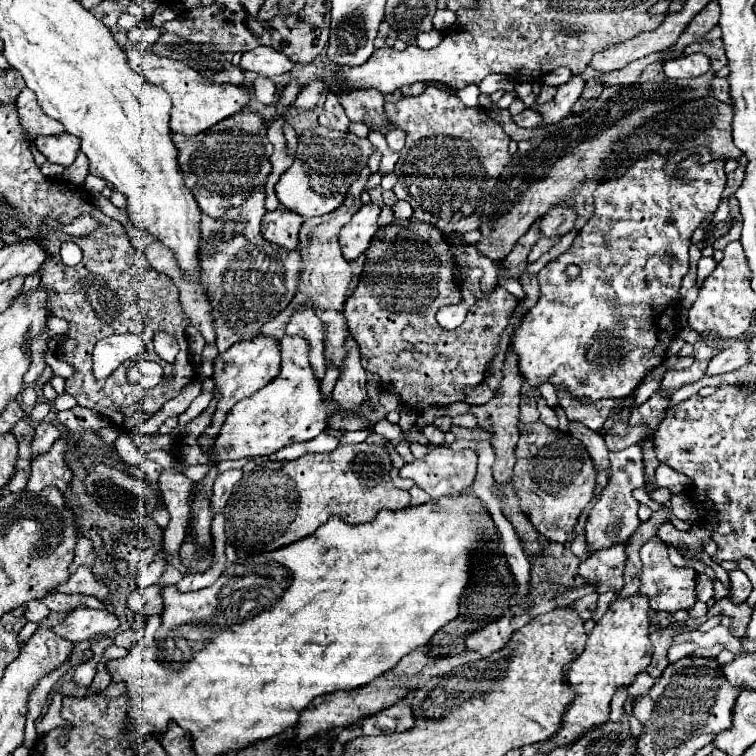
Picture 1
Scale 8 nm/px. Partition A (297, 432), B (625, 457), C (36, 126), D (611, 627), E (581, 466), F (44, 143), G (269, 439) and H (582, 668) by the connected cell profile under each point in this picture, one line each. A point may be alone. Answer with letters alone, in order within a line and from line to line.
A G
B
C
D H
E
F

